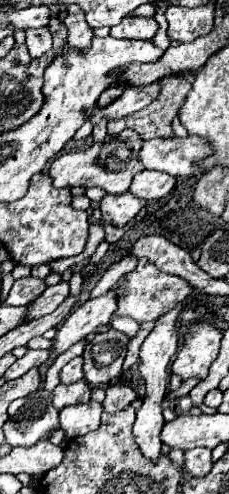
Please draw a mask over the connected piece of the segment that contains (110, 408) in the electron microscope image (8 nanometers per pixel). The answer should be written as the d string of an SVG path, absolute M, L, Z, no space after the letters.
M110 384L106 388L106 398L102 402L104 406L104 412L118 412L118 410L124 410L126 406L130 406L130 402L136 398L134 390L128 388L128 386L122 386L122 384Z

